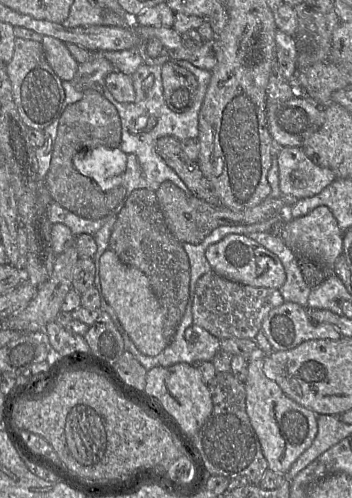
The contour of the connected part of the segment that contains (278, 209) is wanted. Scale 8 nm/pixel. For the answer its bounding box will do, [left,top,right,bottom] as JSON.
[155,181,298,245]

